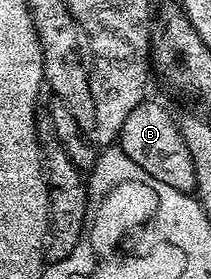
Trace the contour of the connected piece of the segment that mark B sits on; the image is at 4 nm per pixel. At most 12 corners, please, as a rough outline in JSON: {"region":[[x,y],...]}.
{"region":[[145,99],[118,148],[157,183],[191,193],[193,159],[178,120]]}

